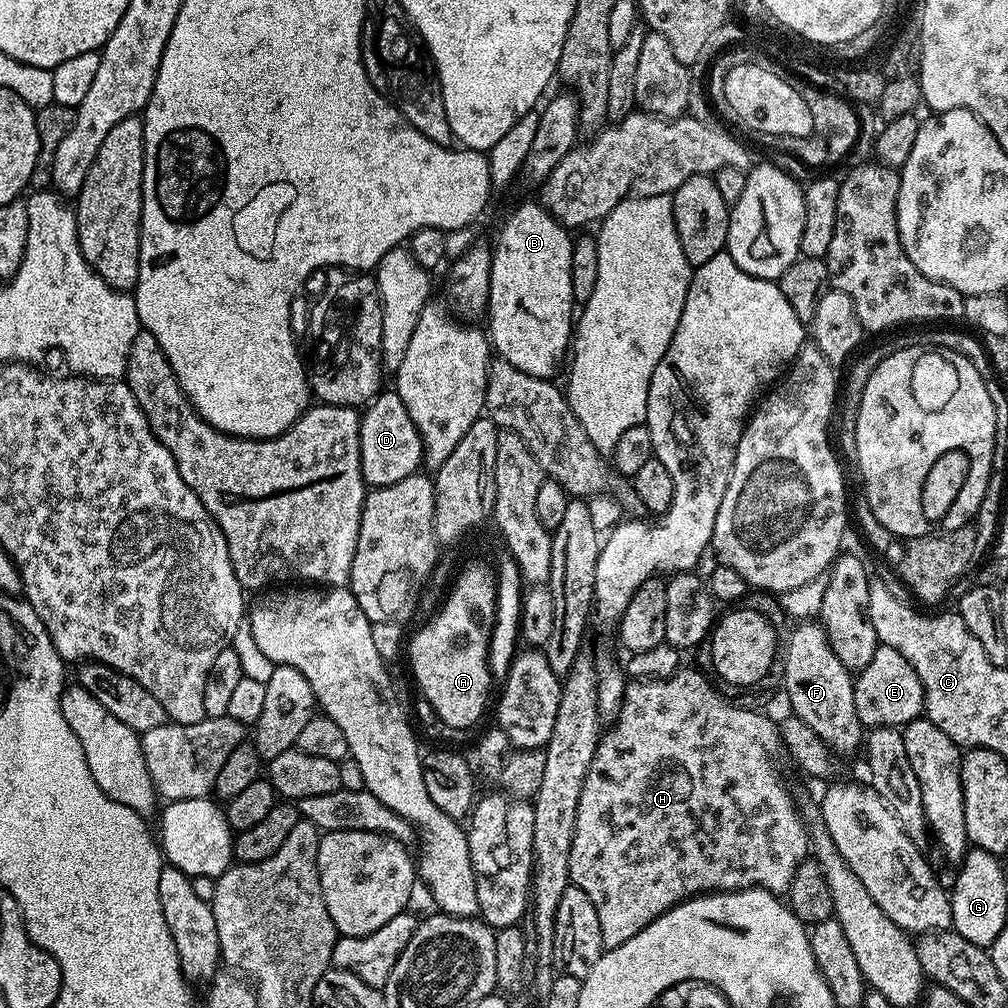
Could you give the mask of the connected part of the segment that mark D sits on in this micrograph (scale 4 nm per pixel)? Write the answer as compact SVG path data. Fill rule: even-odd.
M384 390L363 409L360 418L360 461L365 485L385 488L402 478L417 475L424 462L422 438L406 414L402 398L394 390Z

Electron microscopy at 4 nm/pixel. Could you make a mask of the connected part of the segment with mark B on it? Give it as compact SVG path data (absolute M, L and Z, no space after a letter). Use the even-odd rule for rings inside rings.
M539 202L520 204L500 224L496 244L491 245L490 294L486 313L486 332L491 347L499 359L518 366L531 376L543 380L555 377L555 372L565 363L570 352L570 341L574 335L574 301L570 286L570 258L574 243L569 229L559 222Z

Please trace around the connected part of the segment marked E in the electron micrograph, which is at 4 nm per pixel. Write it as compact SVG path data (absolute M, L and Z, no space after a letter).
M880 644L874 650L874 658L870 658L870 662L861 672L855 673L854 710L858 710L860 723L868 730L900 728L911 720L921 719L924 691L914 666L910 666L910 662L906 662L906 658L898 654L898 650Z

